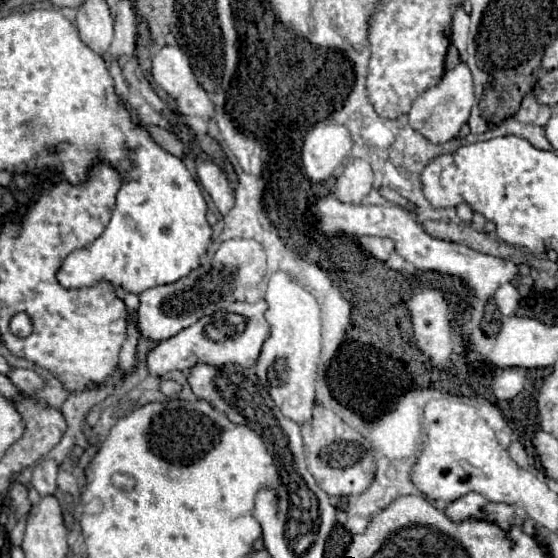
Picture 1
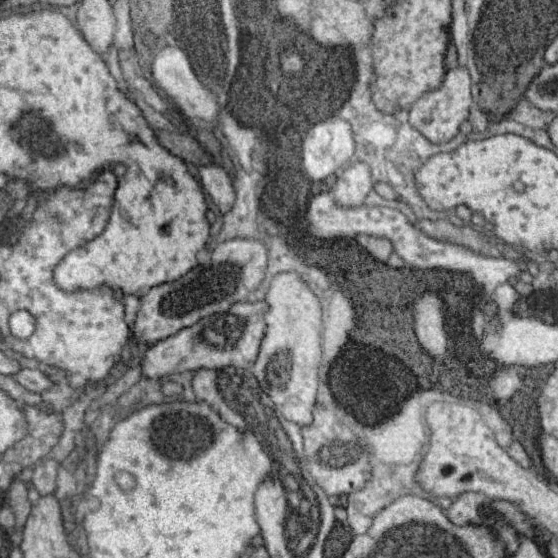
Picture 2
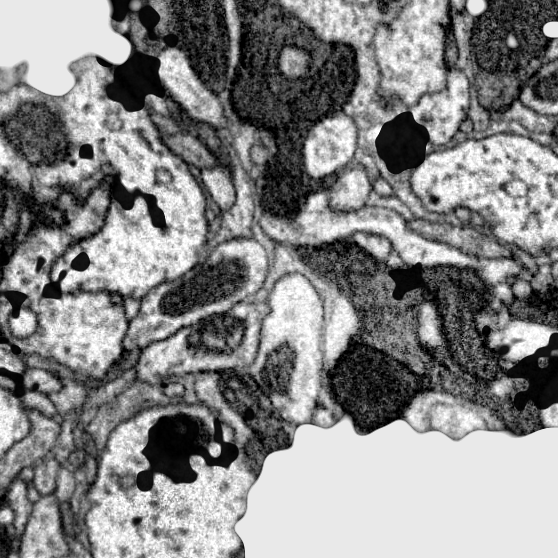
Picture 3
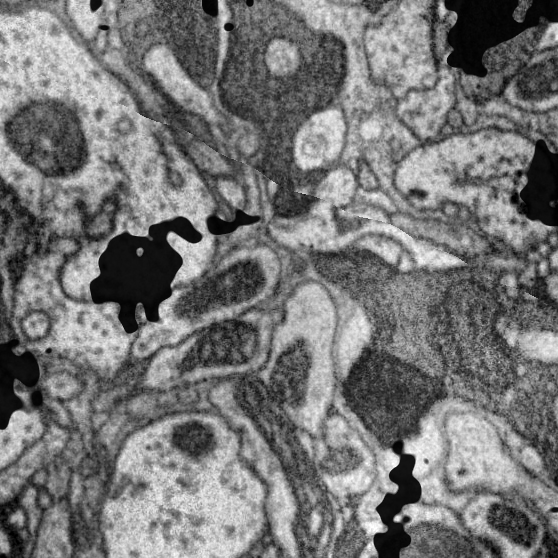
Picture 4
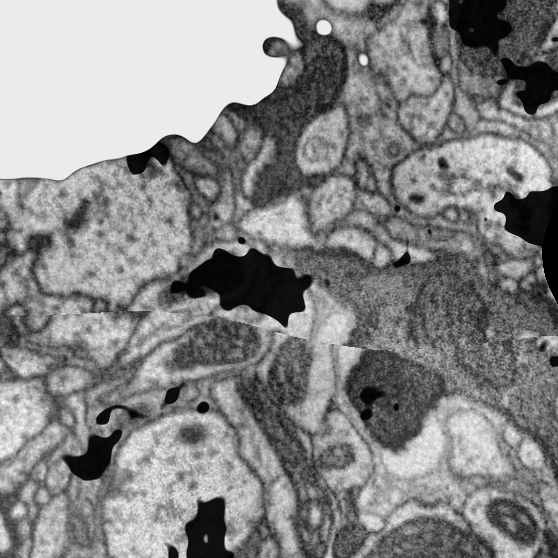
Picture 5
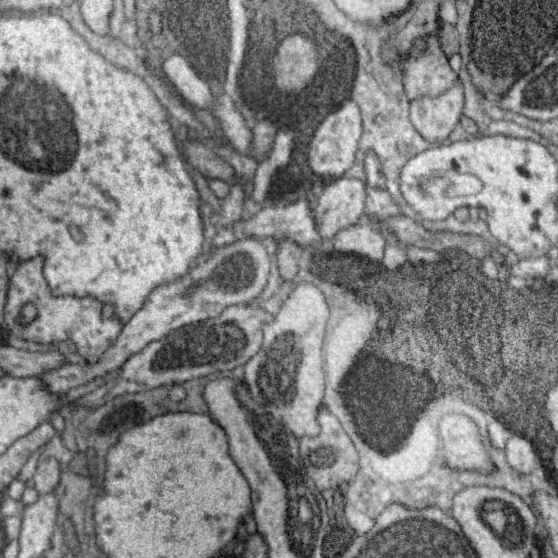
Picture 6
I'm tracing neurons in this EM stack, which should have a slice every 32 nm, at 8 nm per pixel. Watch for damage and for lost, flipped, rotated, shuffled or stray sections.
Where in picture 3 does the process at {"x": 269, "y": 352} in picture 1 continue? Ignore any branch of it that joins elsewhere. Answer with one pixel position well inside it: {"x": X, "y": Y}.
{"x": 290, "y": 361}

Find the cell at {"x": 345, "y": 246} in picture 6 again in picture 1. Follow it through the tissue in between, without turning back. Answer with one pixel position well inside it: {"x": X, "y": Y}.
{"x": 380, "y": 248}

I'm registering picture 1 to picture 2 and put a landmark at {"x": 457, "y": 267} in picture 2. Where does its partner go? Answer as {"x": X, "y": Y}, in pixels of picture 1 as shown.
{"x": 457, "y": 267}

